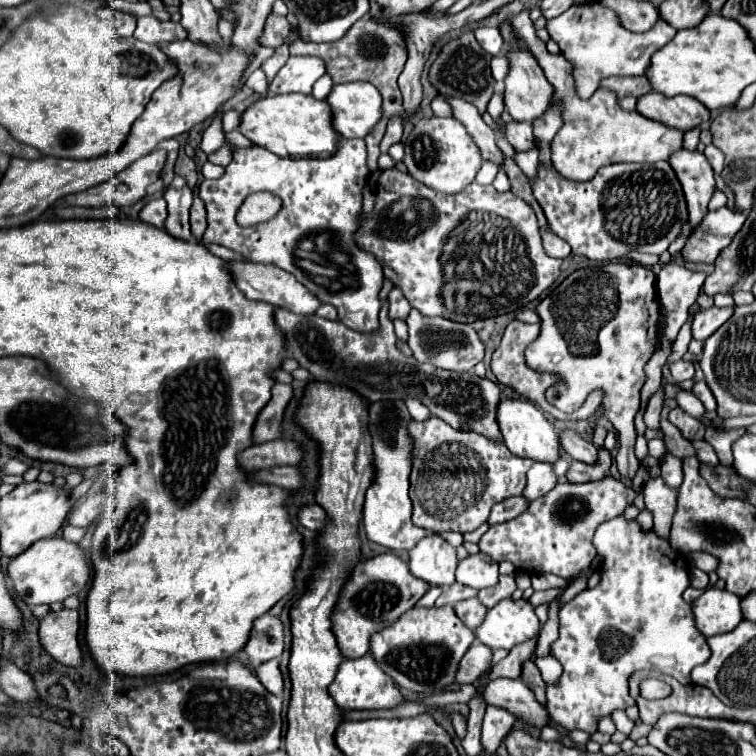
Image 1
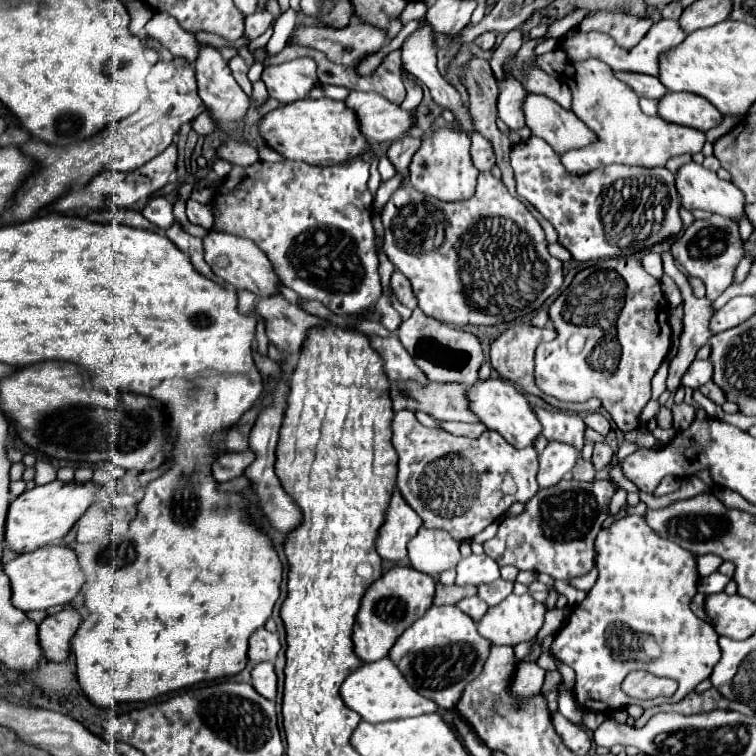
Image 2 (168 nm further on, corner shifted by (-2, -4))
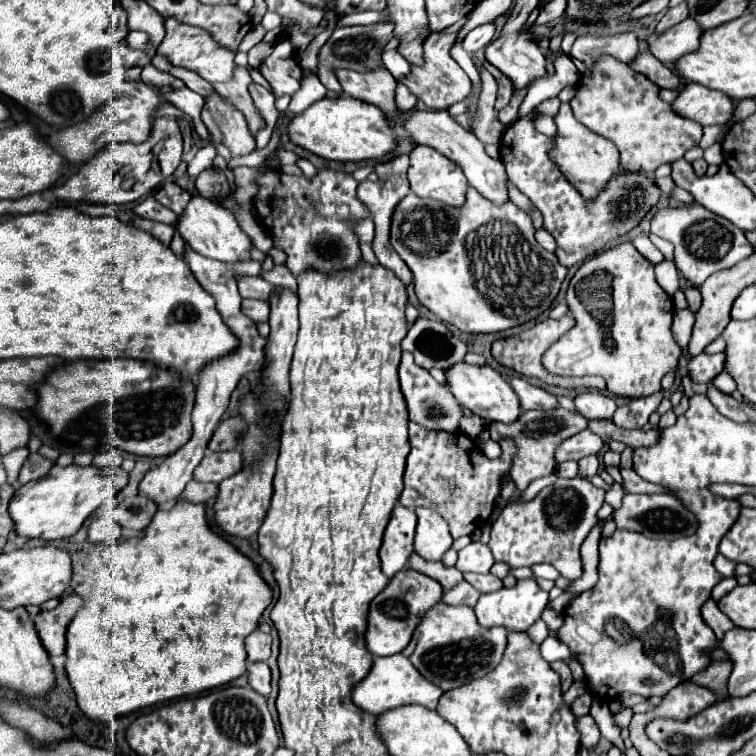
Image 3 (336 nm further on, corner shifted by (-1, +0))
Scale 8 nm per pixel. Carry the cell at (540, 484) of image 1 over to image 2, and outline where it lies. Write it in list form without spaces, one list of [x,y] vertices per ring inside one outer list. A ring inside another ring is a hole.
[[[551,441],[539,455],[539,473],[537,473],[539,487],[551,487],[559,483],[563,475],[575,467],[577,457],[579,451],[573,445]]]

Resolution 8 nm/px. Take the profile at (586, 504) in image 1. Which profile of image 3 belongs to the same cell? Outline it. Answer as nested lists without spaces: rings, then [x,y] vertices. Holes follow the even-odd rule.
[[[582,477],[558,479],[554,485],[542,489],[532,501],[506,505],[502,515],[492,523],[490,551],[496,561],[516,567],[532,567],[548,563],[560,571],[566,579],[578,579],[584,573],[580,545],[598,523],[598,509],[604,503],[604,489],[594,487]]]

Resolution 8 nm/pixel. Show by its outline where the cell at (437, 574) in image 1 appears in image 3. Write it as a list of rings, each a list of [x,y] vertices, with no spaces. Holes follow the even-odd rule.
[[[418,507],[414,513],[418,515],[414,551],[426,561],[442,561],[444,553],[452,547],[448,523],[432,509]]]

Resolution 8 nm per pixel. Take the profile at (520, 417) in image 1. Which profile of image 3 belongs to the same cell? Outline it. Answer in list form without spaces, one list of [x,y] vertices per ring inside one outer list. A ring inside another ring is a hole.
[[[458,363],[454,365],[448,373],[448,389],[450,393],[464,405],[468,407],[474,415],[482,417],[488,423],[500,421],[500,423],[514,423],[518,421],[518,415],[522,415],[522,407],[518,403],[518,395],[514,393],[514,389],[510,387],[510,383],[498,373],[494,371],[490,365],[468,365],[468,363]]]

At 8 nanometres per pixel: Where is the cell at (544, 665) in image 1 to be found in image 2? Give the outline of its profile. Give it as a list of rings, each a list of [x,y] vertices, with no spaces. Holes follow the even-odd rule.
[[[563,687],[563,691],[559,693],[559,711],[561,711],[571,723],[575,723],[575,725],[581,725],[581,723],[583,723],[583,711],[581,711],[579,703],[575,701],[575,697],[569,697],[569,693],[565,691],[565,687]]]

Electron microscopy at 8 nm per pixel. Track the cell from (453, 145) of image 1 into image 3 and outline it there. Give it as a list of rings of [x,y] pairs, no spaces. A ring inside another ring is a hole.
[[[416,145],[410,153],[410,169],[408,169],[408,179],[410,179],[410,189],[418,197],[432,197],[438,199],[446,205],[460,207],[466,199],[466,177],[462,175],[462,167],[458,167],[454,161],[446,159],[442,153],[434,151],[432,147],[426,145]]]

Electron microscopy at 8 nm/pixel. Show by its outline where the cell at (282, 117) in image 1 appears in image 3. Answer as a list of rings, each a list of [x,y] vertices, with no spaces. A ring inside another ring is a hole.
[[[342,95],[338,99],[320,99],[306,111],[298,113],[288,125],[288,139],[318,157],[332,161],[364,161],[378,159],[394,149],[392,129],[386,125],[382,111],[360,99]]]

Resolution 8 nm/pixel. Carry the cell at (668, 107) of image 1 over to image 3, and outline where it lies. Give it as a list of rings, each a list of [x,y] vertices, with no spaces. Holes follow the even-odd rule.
[[[688,83],[672,101],[672,111],[706,127],[724,125],[732,117],[734,105],[720,91],[706,89],[698,83]]]

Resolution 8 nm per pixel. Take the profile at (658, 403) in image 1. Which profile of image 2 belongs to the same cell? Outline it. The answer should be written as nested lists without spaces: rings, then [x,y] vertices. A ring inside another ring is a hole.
[[[661,253],[661,257],[663,257],[663,269],[665,269],[665,273],[667,273],[667,275],[677,283],[677,287],[681,289],[681,295],[683,295],[683,309],[685,309],[685,315],[683,315],[683,333],[681,333],[681,337],[679,337],[679,339],[681,339],[679,351],[677,351],[675,359],[669,363],[669,377],[667,377],[667,389],[669,389],[669,391],[675,391],[675,389],[681,385],[681,377],[683,377],[685,371],[689,369],[689,363],[695,359],[695,353],[697,353],[703,345],[707,345],[709,339],[711,339],[711,335],[713,335],[711,329],[709,329],[709,321],[711,321],[715,309],[713,309],[713,301],[711,301],[711,299],[707,299],[707,297],[697,299],[697,297],[693,295],[687,277],[679,271],[679,267],[675,265],[675,259],[673,259],[671,253]]]

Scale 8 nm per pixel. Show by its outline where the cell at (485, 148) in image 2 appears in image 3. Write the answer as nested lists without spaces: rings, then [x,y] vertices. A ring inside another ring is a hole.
[[[482,69],[482,91],[478,97],[476,105],[476,115],[472,119],[472,131],[478,135],[478,139],[488,145],[488,143],[500,143],[504,125],[496,119],[494,111],[494,99],[496,99],[496,81],[490,73]]]

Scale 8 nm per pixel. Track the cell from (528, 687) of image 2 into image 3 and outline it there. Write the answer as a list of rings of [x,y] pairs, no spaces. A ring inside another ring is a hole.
[[[548,636],[540,645],[540,654],[549,664],[557,660],[571,657],[568,646],[558,641],[556,637]]]

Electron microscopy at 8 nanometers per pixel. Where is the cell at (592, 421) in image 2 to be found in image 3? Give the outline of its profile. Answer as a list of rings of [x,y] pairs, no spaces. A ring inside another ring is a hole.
[[[586,393],[574,399],[578,411],[586,415],[586,419],[610,419],[616,411],[616,403],[608,395],[600,393]]]

